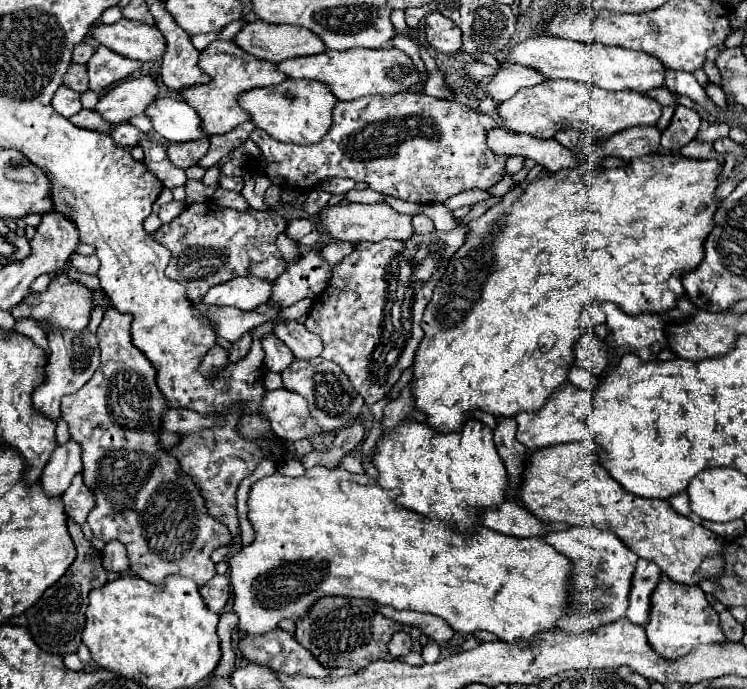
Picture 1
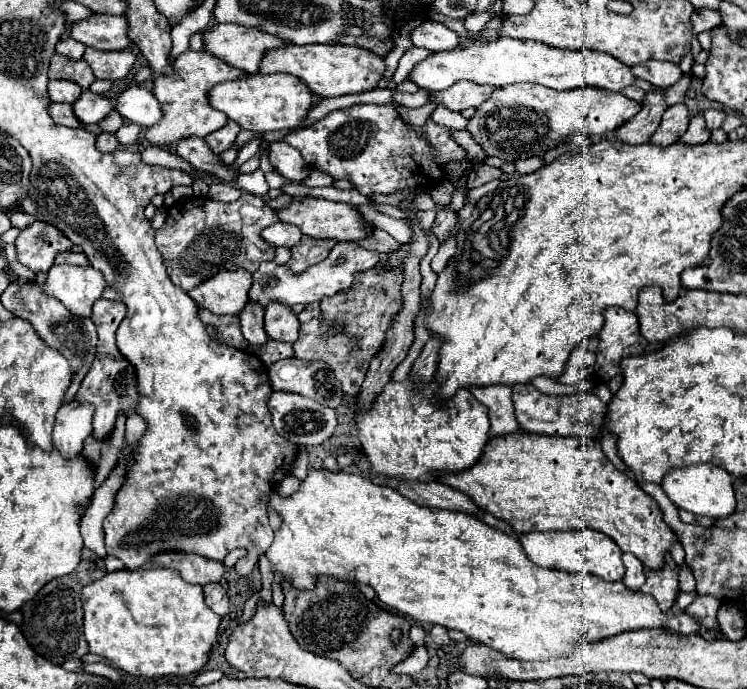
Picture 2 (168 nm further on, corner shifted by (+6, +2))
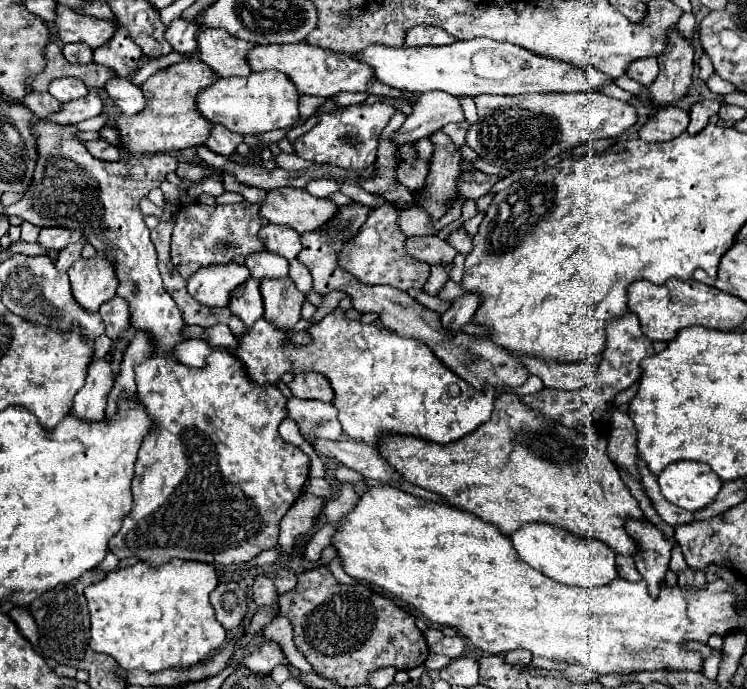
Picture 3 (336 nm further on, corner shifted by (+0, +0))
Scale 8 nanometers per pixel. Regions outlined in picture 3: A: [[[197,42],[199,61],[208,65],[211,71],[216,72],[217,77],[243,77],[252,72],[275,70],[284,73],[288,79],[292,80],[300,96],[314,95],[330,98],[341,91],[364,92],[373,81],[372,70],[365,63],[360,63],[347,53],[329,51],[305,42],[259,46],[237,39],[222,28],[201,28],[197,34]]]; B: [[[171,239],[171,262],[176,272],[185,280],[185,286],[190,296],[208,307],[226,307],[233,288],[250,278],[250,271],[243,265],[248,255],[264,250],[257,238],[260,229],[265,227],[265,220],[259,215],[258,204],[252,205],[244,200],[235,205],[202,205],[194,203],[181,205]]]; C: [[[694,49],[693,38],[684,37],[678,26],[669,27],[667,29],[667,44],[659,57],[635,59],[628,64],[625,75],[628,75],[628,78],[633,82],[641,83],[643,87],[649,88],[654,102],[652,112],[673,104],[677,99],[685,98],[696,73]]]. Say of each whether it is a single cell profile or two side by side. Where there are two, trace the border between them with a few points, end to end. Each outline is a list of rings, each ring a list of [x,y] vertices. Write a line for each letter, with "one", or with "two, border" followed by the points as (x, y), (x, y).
A: two, border (255, 45), (246, 54), (247, 65), (252, 71)
B: two, border (242, 264), (230, 262), (227, 264), (204, 266), (196, 270), (185, 280)
C: two, border (657, 58), (657, 74), (649, 87)

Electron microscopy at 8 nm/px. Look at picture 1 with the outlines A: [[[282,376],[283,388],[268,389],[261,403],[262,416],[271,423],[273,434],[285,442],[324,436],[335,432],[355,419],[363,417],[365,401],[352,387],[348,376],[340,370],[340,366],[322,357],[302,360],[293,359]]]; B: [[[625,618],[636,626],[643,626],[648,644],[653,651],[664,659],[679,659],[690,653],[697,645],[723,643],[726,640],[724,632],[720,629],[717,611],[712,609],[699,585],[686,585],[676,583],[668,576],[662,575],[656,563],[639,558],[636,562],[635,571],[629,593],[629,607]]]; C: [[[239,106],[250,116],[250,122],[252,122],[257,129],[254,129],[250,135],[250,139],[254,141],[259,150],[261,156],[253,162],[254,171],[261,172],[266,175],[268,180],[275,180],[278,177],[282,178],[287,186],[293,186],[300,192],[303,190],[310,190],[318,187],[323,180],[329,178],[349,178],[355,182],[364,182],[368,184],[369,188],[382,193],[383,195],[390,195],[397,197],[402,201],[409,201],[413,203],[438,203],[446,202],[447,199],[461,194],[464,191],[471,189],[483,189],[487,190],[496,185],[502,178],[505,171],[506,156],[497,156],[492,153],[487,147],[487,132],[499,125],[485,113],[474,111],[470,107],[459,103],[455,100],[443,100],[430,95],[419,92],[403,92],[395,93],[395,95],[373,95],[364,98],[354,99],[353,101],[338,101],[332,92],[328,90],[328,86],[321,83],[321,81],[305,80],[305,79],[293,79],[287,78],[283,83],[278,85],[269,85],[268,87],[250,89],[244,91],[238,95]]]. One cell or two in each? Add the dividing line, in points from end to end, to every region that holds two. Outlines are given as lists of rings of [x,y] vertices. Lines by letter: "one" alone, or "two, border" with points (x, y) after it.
A: two, border (283, 388), (297, 392), (305, 400), (311, 416), (325, 433)
B: two, border (662, 575), (651, 593), (650, 611), (643, 626)
C: two, border (338, 101), (332, 109), (331, 125), (317, 142), (297, 144), (280, 141), (257, 129)

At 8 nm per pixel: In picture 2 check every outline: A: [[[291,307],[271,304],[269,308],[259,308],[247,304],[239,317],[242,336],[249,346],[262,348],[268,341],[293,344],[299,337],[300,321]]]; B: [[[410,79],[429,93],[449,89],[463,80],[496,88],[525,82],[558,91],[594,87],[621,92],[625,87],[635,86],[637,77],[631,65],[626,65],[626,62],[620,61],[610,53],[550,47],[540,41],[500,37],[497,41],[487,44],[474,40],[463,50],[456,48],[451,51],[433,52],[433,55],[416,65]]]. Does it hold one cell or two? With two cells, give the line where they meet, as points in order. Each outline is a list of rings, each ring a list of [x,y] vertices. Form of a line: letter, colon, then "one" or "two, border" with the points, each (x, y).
A: two, border (265, 308), (263, 328), (271, 339)
B: one

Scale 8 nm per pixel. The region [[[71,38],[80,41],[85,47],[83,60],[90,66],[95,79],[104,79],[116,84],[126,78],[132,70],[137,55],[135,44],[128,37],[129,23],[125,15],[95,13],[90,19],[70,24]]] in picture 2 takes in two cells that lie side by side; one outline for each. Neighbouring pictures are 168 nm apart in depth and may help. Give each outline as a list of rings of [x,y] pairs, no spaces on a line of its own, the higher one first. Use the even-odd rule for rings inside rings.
[[[95,13],[90,19],[70,24],[71,38],[85,47],[99,51],[123,51],[134,49],[128,37],[129,23],[125,15]]]
[[[86,47],[83,60],[90,66],[95,79],[104,79],[116,84],[126,78],[137,60],[134,49],[123,51],[99,51]]]

